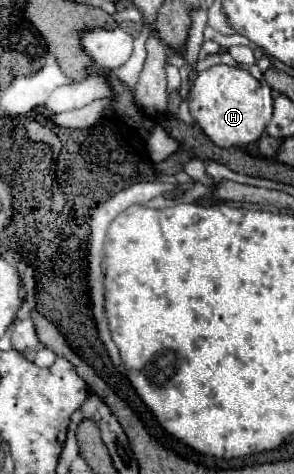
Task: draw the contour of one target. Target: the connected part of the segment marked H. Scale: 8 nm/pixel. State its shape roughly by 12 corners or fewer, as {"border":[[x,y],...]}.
{"border":[[247,69],[197,75],[189,109],[219,147],[257,141],[272,89]]}

